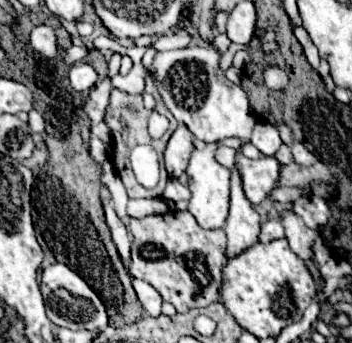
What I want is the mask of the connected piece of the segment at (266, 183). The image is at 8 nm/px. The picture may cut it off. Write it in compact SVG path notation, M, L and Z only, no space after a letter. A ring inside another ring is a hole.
M238 153L236 167L242 179L244 195L246 199L250 199L252 205L260 205L276 187L280 177L280 163L274 157L262 155L260 159L248 159Z

